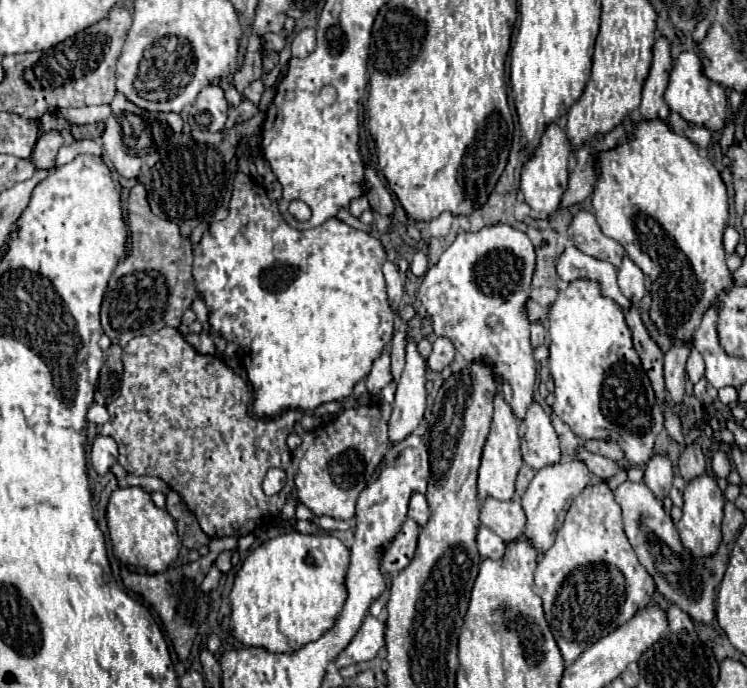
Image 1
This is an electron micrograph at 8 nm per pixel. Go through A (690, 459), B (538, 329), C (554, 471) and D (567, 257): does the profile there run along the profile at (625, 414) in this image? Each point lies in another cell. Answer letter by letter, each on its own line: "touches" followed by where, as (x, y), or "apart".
A: apart
B: touches (547, 335)
C: apart
D: touches (601, 290)

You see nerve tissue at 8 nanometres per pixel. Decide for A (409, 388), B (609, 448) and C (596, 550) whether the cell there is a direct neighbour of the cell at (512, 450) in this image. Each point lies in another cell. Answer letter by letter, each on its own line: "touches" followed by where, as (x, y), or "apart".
A: apart
B: apart
C: apart

